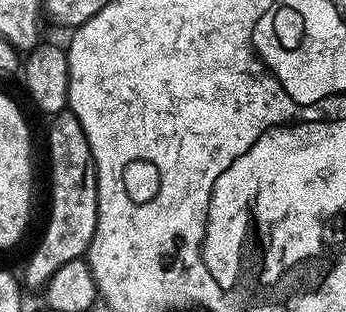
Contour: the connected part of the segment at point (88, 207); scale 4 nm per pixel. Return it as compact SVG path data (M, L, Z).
M64 111L54 118L51 130L47 133L47 149L51 152L51 214L47 217L47 230L35 249L35 254L27 261L27 281L31 285L46 286L47 281L65 263L83 257L91 247L91 240L97 227L97 179L95 160L91 158L91 148L79 117Z

